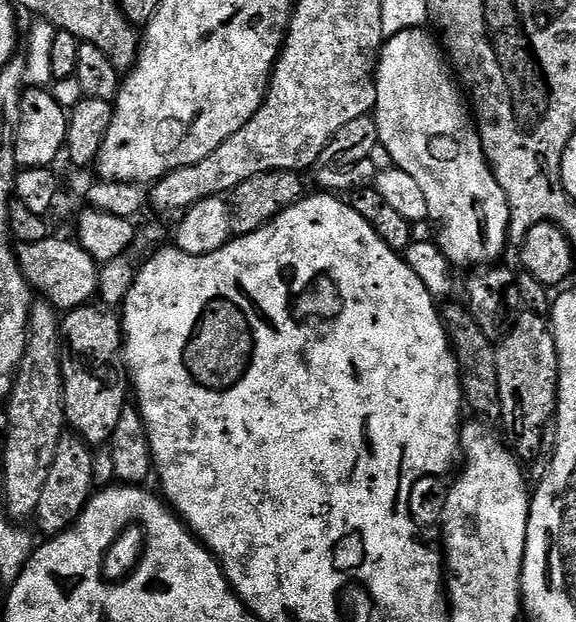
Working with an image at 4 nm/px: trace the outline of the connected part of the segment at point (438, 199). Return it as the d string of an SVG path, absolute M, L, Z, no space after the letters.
M428 29L404 30L382 45L377 60L375 119L379 142L386 146L394 167L407 172L427 196L428 221L438 226L435 243L450 267L485 268L496 263L505 250L505 241L511 237L507 196L503 196L503 188L499 188L499 180L495 180L485 158L470 107L447 65L446 55Z

